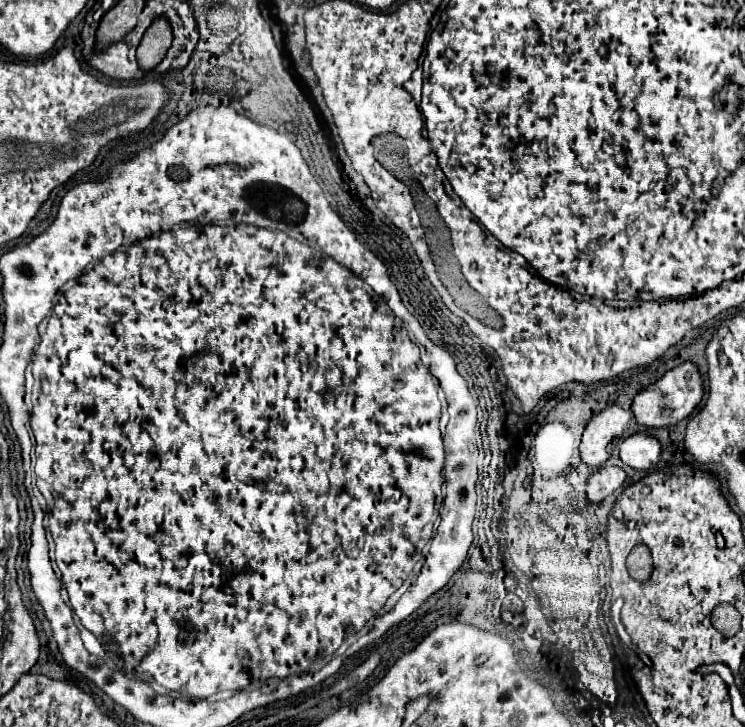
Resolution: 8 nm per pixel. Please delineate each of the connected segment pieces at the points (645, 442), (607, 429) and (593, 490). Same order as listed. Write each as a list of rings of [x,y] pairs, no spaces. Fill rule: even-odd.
[[[632,434],[620,444],[620,460],[634,470],[652,470],[660,462],[660,442],[648,434]]]
[[[608,406],[602,412],[594,414],[582,434],[580,442],[582,462],[592,468],[604,466],[630,420],[632,412],[622,410],[620,406]]]
[[[604,466],[588,478],[588,500],[602,502],[612,496],[626,480],[626,472],[618,466]]]

